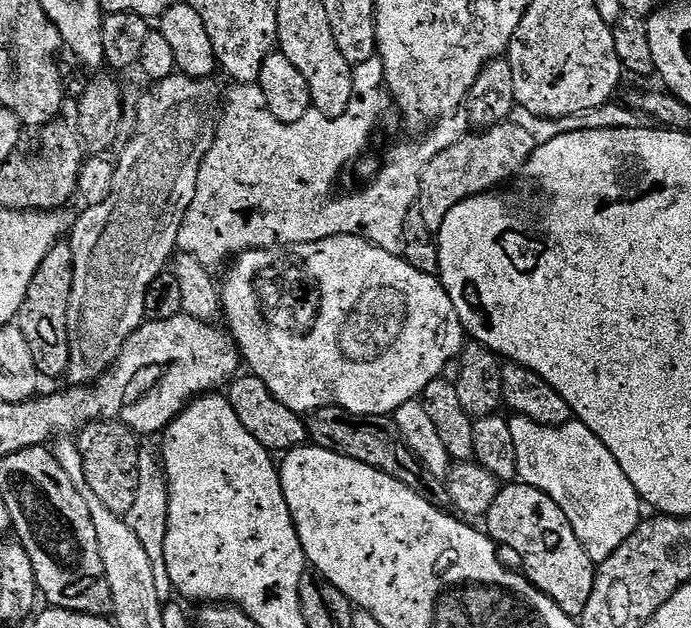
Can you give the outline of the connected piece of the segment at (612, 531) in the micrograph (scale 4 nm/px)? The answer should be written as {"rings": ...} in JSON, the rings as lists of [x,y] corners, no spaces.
{"rings":[[[513,415],[508,420],[508,425],[510,435],[514,437],[514,454],[518,458],[517,477],[523,483],[534,486],[550,498],[554,498],[554,502],[558,502],[570,526],[574,526],[578,542],[582,542],[586,554],[590,554],[594,562],[610,558],[610,554],[614,554],[614,550],[618,550],[618,546],[622,546],[622,542],[626,542],[630,534],[634,534],[642,519],[640,496],[634,490],[630,478],[622,474],[622,466],[618,466],[614,454],[606,450],[606,446],[600,441],[598,434],[594,434],[594,430],[590,430],[575,418],[562,426],[542,426],[538,422],[530,422],[530,418],[525,416]]]}

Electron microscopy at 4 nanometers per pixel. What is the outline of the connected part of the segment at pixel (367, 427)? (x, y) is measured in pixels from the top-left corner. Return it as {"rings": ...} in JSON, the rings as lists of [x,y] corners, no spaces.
{"rings":[[[319,408],[307,417],[306,423],[308,439],[315,447],[374,466],[374,470],[390,474],[390,478],[402,482],[402,486],[410,486],[410,490],[414,490],[418,498],[430,502],[430,506],[447,513],[453,511],[447,483],[420,465],[420,459],[406,446],[392,416],[355,416],[341,408]]]}

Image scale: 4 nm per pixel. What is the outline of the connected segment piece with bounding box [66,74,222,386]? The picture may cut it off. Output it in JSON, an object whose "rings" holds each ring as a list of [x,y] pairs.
{"rings":[[[173,74],[164,80],[157,80],[151,85],[152,89],[141,98],[136,104],[136,137],[129,142],[121,154],[120,160],[115,161],[115,172],[113,174],[113,189],[109,197],[100,205],[85,207],[81,216],[75,217],[70,233],[72,246],[72,289],[70,290],[70,306],[68,307],[68,341],[70,342],[70,362],[66,373],[66,380],[72,386],[92,386],[96,381],[109,371],[122,346],[140,329],[145,323],[146,315],[146,294],[148,287],[161,273],[169,267],[174,253],[177,251],[180,242],[180,221],[184,218],[184,211],[190,206],[194,198],[194,190],[198,186],[198,174],[200,164],[206,158],[210,146],[216,137],[216,126],[220,123],[222,111],[222,88],[215,84],[215,79],[205,78],[199,80],[183,74]]]}

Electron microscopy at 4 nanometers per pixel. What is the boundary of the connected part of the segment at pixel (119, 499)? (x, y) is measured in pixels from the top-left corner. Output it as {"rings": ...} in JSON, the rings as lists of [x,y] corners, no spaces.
{"rings":[[[94,420],[78,432],[84,484],[98,494],[98,502],[102,502],[106,510],[121,518],[127,517],[130,506],[134,506],[138,490],[138,458],[142,451],[140,440],[137,433],[116,420]]]}

